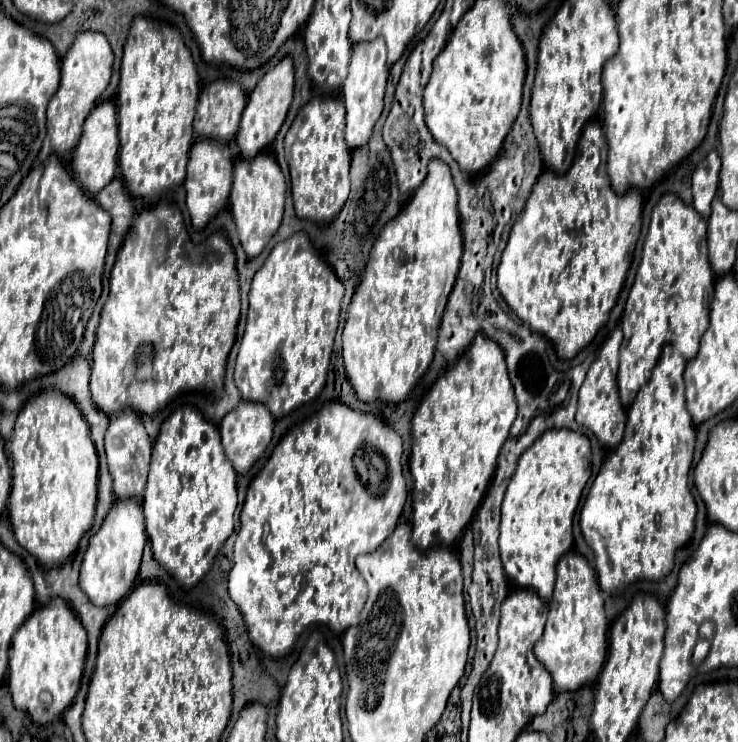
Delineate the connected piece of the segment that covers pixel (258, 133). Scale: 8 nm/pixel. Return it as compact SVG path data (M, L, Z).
M284 58L262 76L262 80L258 82L258 86L252 90L248 98L248 106L242 114L242 124L236 136L236 142L240 146L240 156L244 160L258 156L258 152L264 152L266 146L274 142L278 130L286 120L288 108L292 104L292 92L294 92L294 66L290 58Z

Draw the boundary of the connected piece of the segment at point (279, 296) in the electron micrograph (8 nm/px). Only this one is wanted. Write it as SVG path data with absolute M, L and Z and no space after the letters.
M298 232L274 246L264 266L256 272L252 280L248 322L234 372L242 400L258 400L270 408L274 418L282 418L290 414L294 408L314 400L322 392L340 320L342 296L344 296L342 282L338 280L334 270L318 256L310 238L304 232Z

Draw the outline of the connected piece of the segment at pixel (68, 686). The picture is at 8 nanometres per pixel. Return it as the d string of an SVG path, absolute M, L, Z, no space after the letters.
M62 598L50 600L46 606L36 610L30 620L14 634L10 646L10 670L8 688L18 710L30 714L38 726L50 724L62 716L74 702L80 688L80 678L86 662L88 638L82 622Z

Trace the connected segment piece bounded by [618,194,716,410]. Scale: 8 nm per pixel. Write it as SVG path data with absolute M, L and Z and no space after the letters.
M664 194L652 210L642 262L622 316L624 342L620 348L618 388L626 410L634 402L638 390L650 380L650 372L666 344L674 344L686 360L698 354L702 332L706 332L710 322L714 280L716 276L706 252L706 220L676 194Z

